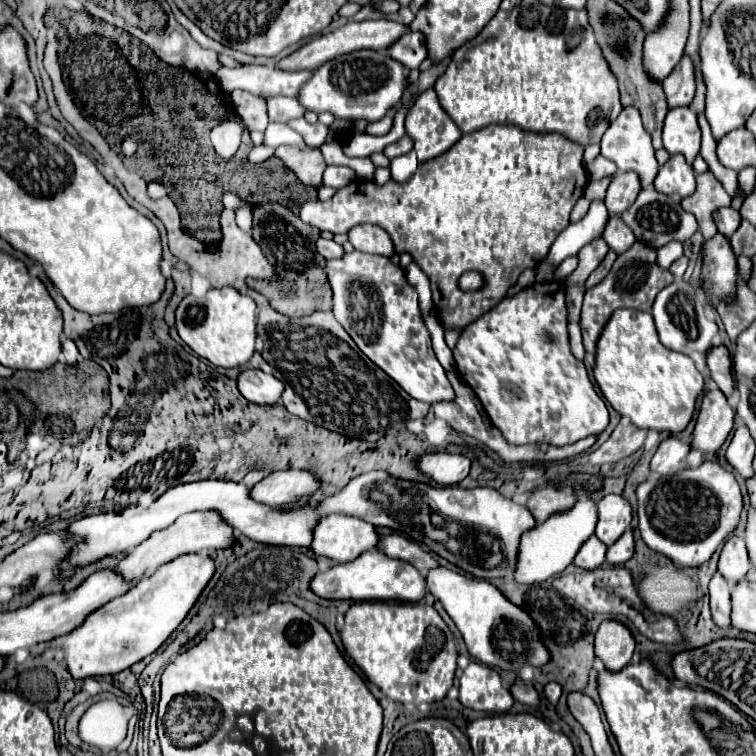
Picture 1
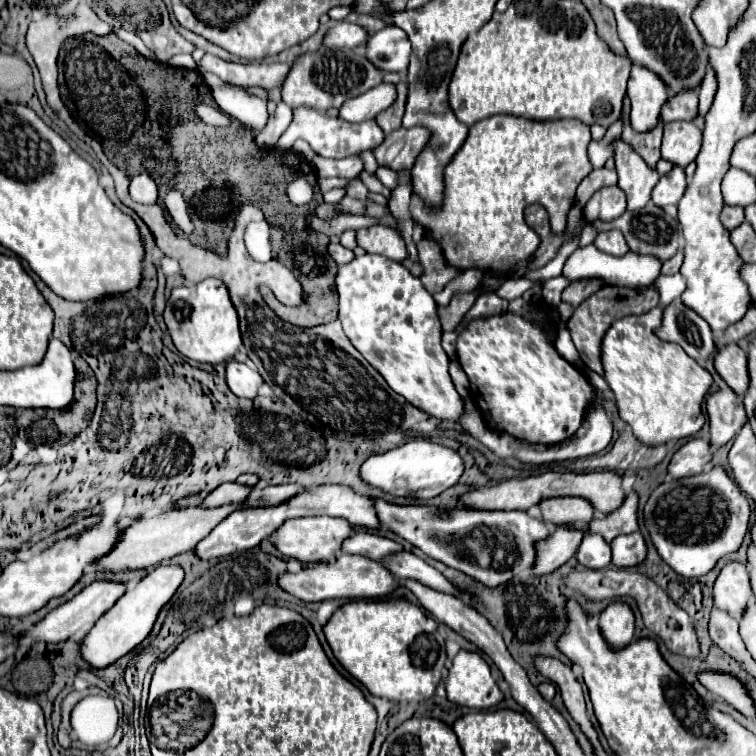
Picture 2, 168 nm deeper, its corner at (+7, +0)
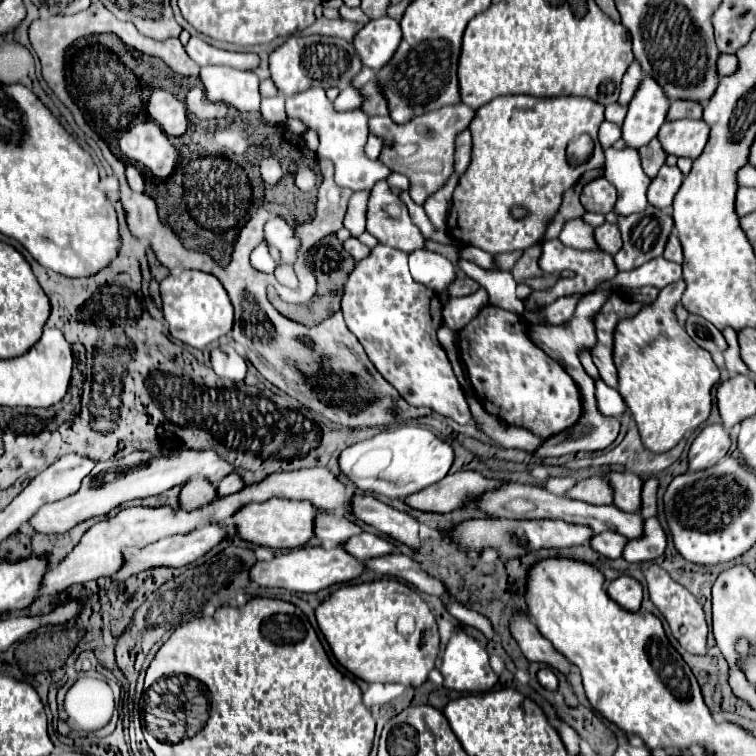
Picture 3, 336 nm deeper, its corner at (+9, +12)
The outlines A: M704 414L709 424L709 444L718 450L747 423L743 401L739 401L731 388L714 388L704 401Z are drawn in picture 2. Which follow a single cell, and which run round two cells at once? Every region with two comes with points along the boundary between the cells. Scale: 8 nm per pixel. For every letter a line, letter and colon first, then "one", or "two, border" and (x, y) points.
A: one

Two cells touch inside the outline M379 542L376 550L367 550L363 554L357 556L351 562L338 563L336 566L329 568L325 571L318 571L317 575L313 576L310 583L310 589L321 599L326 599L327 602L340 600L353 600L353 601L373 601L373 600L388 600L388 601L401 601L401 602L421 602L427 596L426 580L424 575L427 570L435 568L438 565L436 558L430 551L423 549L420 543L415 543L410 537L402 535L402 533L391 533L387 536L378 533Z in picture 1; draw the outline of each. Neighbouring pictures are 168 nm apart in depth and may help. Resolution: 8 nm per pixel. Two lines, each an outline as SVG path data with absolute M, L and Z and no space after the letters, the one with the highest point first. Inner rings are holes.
M378 533L378 535L377 549L384 552L386 556L412 564L416 570L421 572L421 575L425 575L427 570L438 565L434 555L430 551L423 549L420 543L415 543L410 537L402 535L402 533L391 533L387 534L387 536Z
M379 549L367 550L351 562L338 563L325 571L318 571L313 576L310 589L327 602L340 600L373 601L388 600L401 602L421 602L427 596L426 580L412 564L386 556Z

